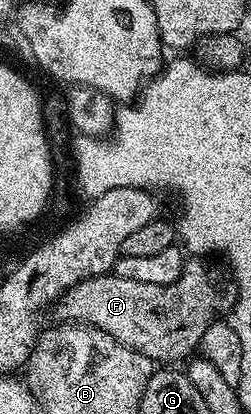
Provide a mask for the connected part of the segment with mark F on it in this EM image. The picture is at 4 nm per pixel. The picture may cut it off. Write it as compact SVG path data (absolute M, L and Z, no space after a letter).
M201 257L186 260L180 277L167 285L134 281L119 277L116 273L87 278L58 297L51 309L53 321L80 322L97 327L125 347L143 353L154 363L173 365L176 364L173 363L175 361L182 362L194 354L203 341L203 333L207 333L207 325L211 325L218 318L217 306L220 305L221 299L232 300L235 295L234 280L224 270L221 272L219 268L208 267L205 263L208 262Z

